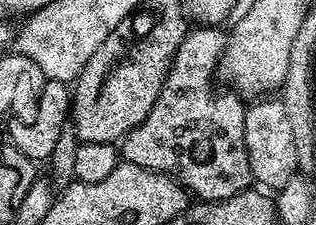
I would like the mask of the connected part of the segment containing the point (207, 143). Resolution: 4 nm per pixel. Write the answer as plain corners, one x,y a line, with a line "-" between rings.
194,27
187,32
174,52
174,64
162,85
160,95
148,111
142,125
127,133
120,145
120,153
129,164
153,169
155,173
169,173
179,185
194,193
199,202
223,201
251,188
252,178
248,167
248,147
244,143
244,115
246,105
243,98
233,91
217,93
214,81
218,71
218,60
226,50
227,34
218,27

